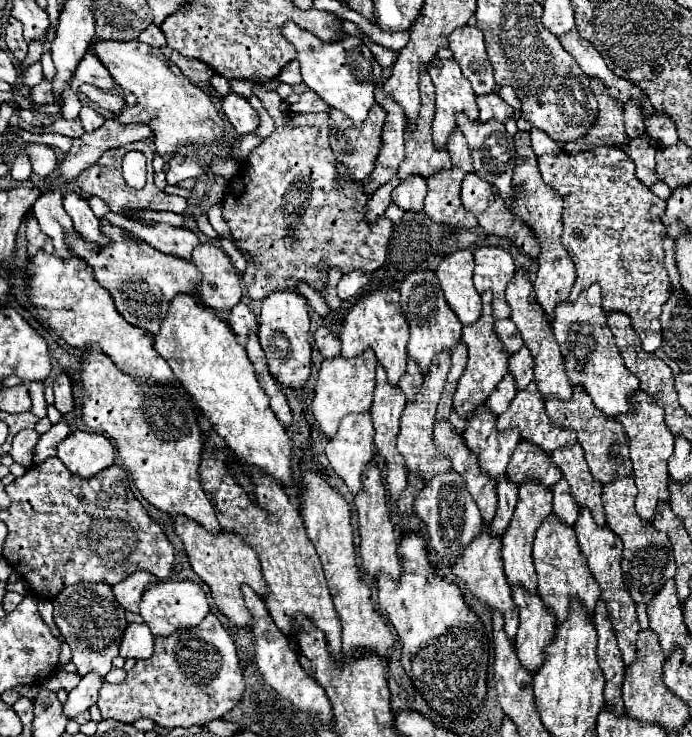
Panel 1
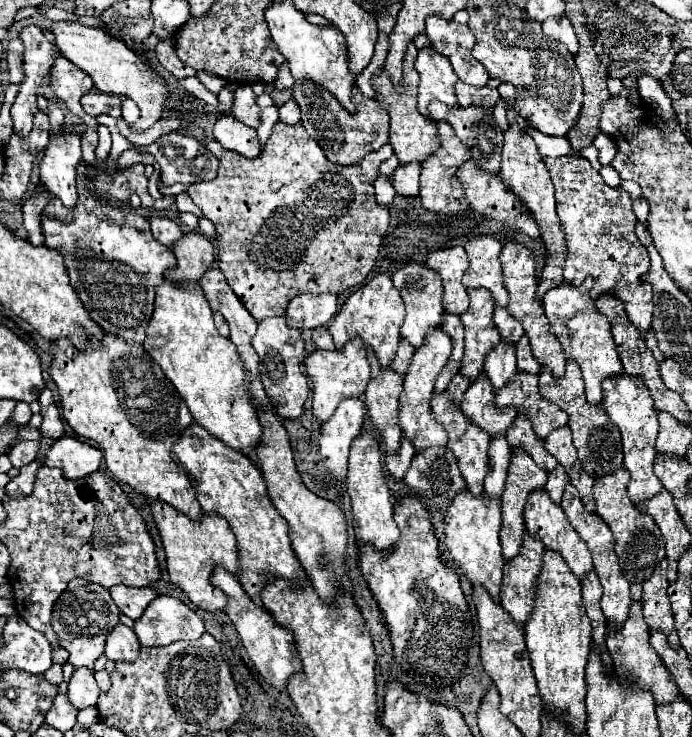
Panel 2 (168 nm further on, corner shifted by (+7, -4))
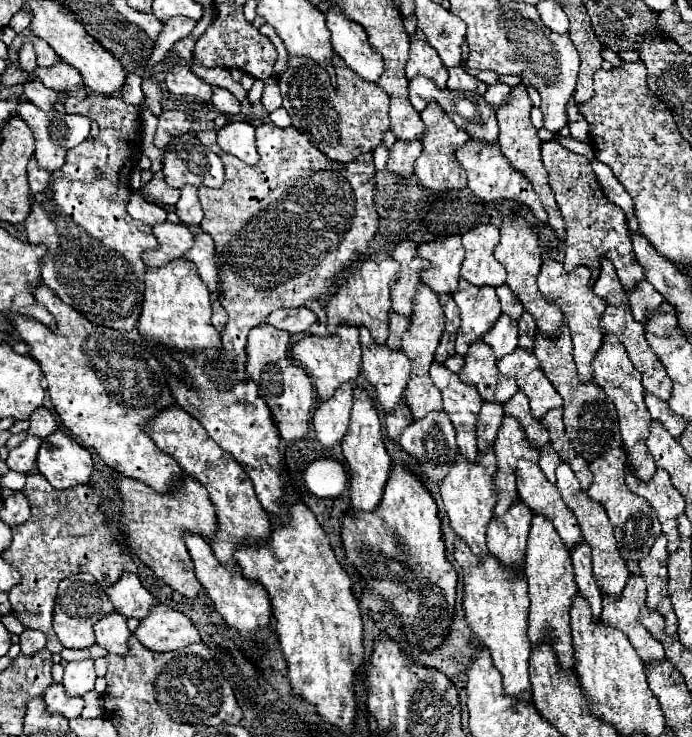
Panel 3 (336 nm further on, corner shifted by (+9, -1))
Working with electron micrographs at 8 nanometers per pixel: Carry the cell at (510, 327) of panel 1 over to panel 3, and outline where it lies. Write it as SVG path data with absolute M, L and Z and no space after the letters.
M502 285L502 287L496 287L496 293L498 293L498 299L502 303L502 311L514 319L518 319L524 311L522 303L518 301L518 297L512 293L512 289L508 285Z

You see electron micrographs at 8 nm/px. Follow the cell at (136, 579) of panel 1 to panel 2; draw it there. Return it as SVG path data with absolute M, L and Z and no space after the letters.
M122 584L110 588L110 594L118 610L132 620L142 616L146 606L158 596L156 590L152 588L134 588L134 586L122 586Z

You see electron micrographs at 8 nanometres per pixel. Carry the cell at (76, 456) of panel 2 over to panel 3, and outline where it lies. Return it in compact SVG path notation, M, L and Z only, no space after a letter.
M54 431L42 441L36 467L54 489L68 489L88 483L92 453L62 431Z

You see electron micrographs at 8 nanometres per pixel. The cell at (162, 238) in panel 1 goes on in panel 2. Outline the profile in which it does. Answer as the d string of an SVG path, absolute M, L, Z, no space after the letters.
M160 216L150 218L150 228L152 228L154 238L156 238L160 244L164 244L166 248L172 248L174 242L178 242L178 238L184 236L182 228L180 228L176 222L172 222L172 220L168 220L168 218L160 218Z

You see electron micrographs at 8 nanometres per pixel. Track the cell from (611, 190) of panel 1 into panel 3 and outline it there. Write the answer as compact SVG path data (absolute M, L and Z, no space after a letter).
M544 141L542 143L542 163L550 175L550 185L554 189L558 207L562 211L564 223L566 223L566 257L564 257L564 267L566 271L572 271L578 265L586 265L592 271L592 283L598 279L600 271L600 259L608 257L616 273L620 277L620 283L624 285L626 291L634 289L642 279L644 279L644 269L634 257L632 243L628 237L628 225L626 225L626 215L620 207L610 203L590 169L590 161L582 155L576 155L562 147L556 141Z

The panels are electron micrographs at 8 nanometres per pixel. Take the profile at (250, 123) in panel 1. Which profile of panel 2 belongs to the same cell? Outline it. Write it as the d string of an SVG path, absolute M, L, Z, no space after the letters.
M222 114L214 126L214 138L228 150L242 154L244 158L256 158L260 154L260 144L256 130L242 124L232 114Z

